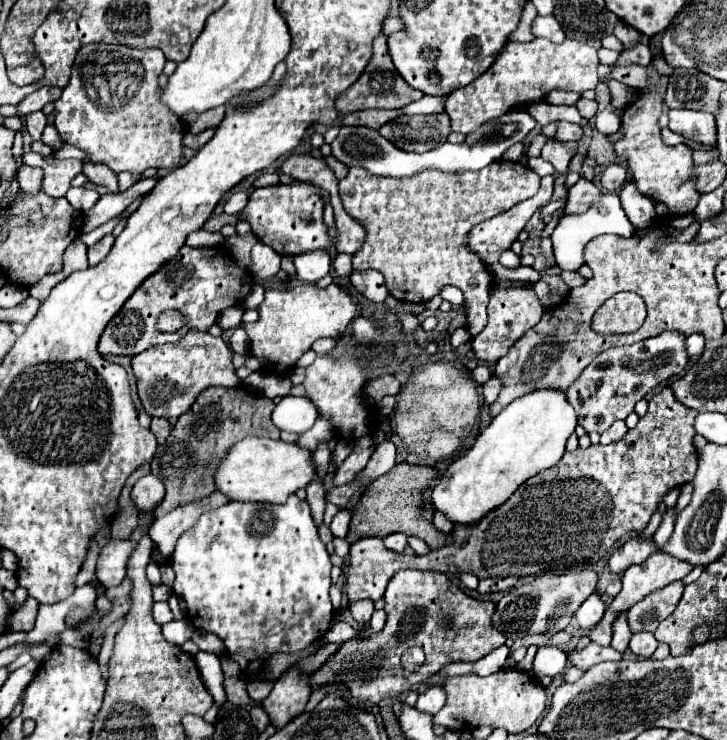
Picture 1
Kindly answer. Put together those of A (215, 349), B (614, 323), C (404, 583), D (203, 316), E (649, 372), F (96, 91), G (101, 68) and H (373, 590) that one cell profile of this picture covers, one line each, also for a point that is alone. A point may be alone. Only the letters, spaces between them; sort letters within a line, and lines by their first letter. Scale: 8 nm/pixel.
A
B
C
D
E
F G
H

